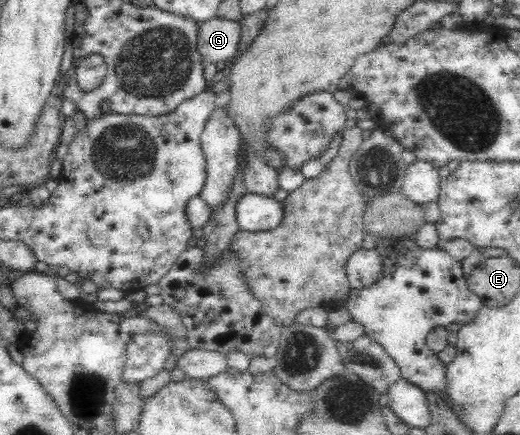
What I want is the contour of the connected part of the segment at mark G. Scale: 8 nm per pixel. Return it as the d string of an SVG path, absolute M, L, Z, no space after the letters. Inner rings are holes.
M218 17L203 21L198 27L198 53L204 63L228 63L239 53L240 24Z

